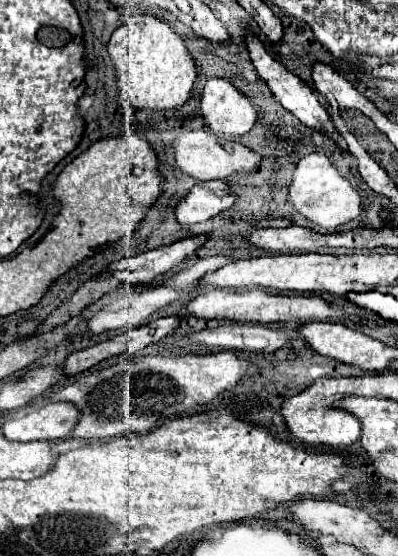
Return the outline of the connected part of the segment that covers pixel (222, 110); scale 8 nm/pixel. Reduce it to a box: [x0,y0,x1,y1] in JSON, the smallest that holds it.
[202,78,258,136]

